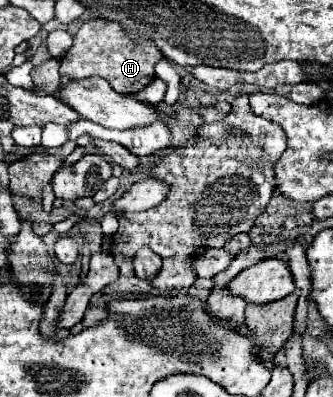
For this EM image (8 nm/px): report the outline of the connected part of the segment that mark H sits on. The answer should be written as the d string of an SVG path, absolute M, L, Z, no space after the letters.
M90 19L78 29L72 47L60 57L60 75L70 79L86 79L98 75L110 81L118 93L132 95L154 81L154 67L162 59L164 55L158 51L158 47L154 47L154 43L132 43L118 23L106 19Z

